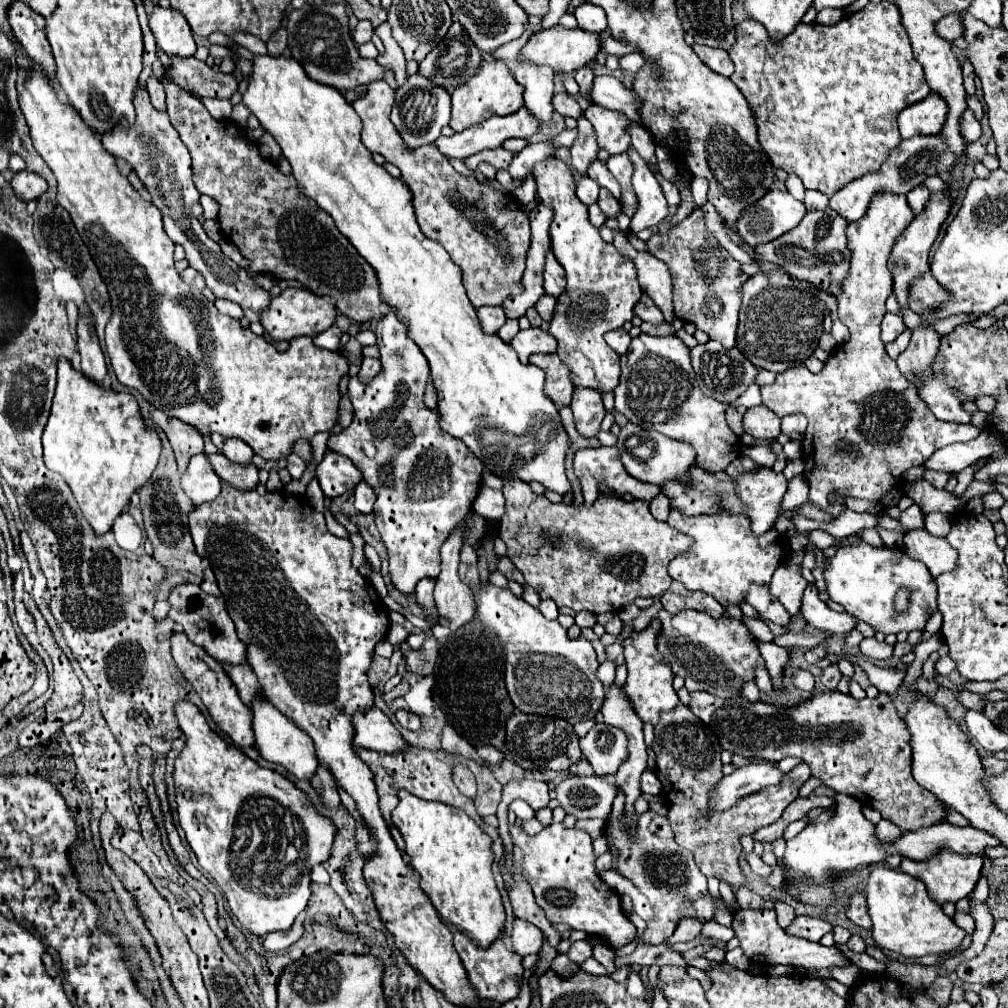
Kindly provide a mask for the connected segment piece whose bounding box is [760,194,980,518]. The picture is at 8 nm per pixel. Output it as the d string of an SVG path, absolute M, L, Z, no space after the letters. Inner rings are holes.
M880 194L874 196L872 206L868 208L866 216L848 224L848 248L852 250L850 262L850 276L842 284L842 294L838 300L838 318L850 330L850 340L842 344L830 358L826 360L824 368L818 374L812 374L804 364L796 364L786 372L776 374L776 380L768 386L762 386L762 404L768 406L778 418L790 414L804 414L808 418L808 430L802 440L802 462L804 462L804 478L810 486L810 496L806 504L818 506L822 512L828 512L832 518L838 518L840 512L846 510L844 504L828 504L830 492L840 492L852 498L864 498L872 502L882 502L888 490L894 490L902 484L904 472L914 466L922 466L938 448L954 444L954 442L970 442L980 432L972 424L952 424L940 422L932 416L928 406L918 398L916 386L906 380L896 362L886 354L884 342L880 340L880 322L886 314L884 302L892 294L892 274L888 272L886 260L890 256L892 244L906 228L906 224L914 218L906 196L892 196ZM868 416L878 416L878 424L866 422Z

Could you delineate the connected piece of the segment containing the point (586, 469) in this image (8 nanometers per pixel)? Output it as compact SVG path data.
M600 446L600 448L584 448L584 450L578 450L574 454L574 474L580 480L586 506L590 506L598 496L602 496L600 484L606 484L610 488L610 492L616 494L618 498L622 498L624 494L632 494L638 500L650 502L656 494L660 494L660 486L656 486L656 484L644 484L644 482L628 476L628 472L624 472L624 466L620 462L620 452L618 452L616 446Z

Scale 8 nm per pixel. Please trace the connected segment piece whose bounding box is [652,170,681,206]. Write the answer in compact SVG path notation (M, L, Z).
M652 170L652 172L655 174L657 180L659 181L662 190L664 192L664 196L666 198L666 201L669 206L678 206L681 202L679 190L677 187L664 179L658 170Z

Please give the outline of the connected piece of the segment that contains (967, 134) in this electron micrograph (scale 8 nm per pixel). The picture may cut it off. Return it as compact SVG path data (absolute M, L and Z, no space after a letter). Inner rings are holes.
M966 110L964 116L959 122L960 132L967 143L975 142L979 139L982 133L980 122L976 120L972 110Z

